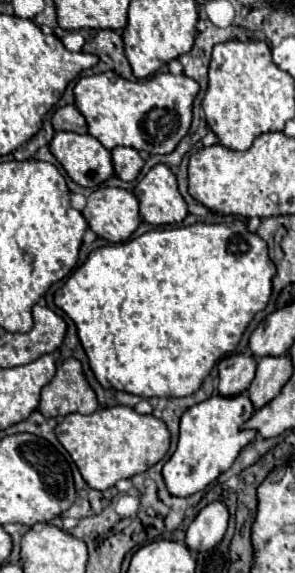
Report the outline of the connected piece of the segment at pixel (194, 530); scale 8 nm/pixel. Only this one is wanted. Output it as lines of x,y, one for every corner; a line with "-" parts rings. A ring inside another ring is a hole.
218,501
210,503
196,515
192,525
186,529
184,543
194,553
210,551
222,541
226,527
228,527
228,509

